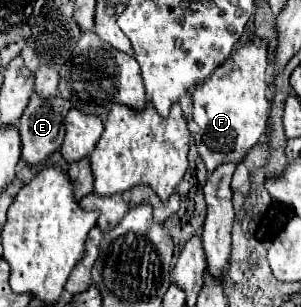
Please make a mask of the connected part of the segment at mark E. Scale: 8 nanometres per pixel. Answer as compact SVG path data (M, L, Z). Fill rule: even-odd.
M39 94L31 96L27 108L23 110L23 116L19 118L19 134L21 134L21 142L23 142L21 154L27 164L37 166L37 164L45 162L45 158L49 158L55 150L61 148L63 138L65 138L63 120L65 120L69 108L71 108L71 102L61 98L59 94L51 96L51 98L41 98Z

